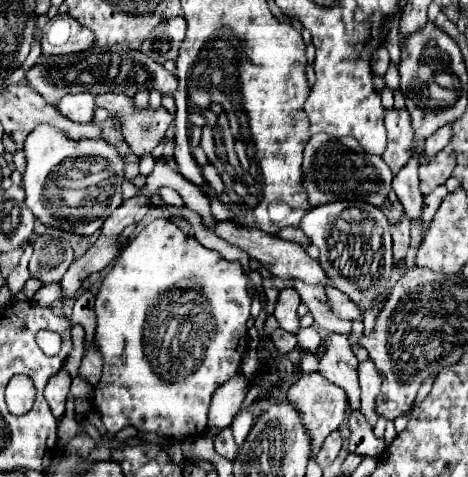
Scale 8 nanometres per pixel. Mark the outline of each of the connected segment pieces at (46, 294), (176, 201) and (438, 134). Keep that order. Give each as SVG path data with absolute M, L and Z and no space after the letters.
M48 284L48 286L42 286L36 294L34 294L34 302L38 306L52 306L54 300L60 298L60 288L58 284Z
M162 188L162 190L159 190L158 195L171 206L181 207L184 205L179 194L171 188Z
M442 126L440 130L436 130L436 132L426 140L426 144L424 144L426 156L428 156L428 158L434 158L442 148L446 148L446 146L448 146L450 136L452 136L450 126Z

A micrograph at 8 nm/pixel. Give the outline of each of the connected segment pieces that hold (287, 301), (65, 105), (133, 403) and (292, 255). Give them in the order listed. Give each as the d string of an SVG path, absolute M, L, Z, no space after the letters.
M284 288L284 290L280 290L276 306L274 306L274 316L280 324L280 328L284 328L286 332L292 332L292 334L296 334L300 328L298 314L296 314L298 304L300 304L300 296L292 288Z
M68 94L56 102L62 116L72 122L90 122L94 118L94 96L92 94Z
M154 220L150 222L128 246L122 248L116 264L112 270L106 274L102 280L100 292L96 294L96 316L98 316L98 328L94 336L94 346L104 358L104 376L100 384L94 388L94 408L102 416L102 424L110 434L116 434L122 430L126 424L134 424L140 432L152 432L162 438L172 438L172 440L184 440L184 438L198 438L204 434L208 428L208 408L212 394L226 382L230 380L242 364L242 356L248 348L246 344L246 320L250 318L250 296L246 290L248 278L240 266L240 262L228 262L224 260L216 250L204 248L196 238L186 236L174 222L170 220Z
M216 222L212 232L218 238L230 242L232 246L238 246L240 250L244 250L252 260L258 260L274 276L280 276L280 278L300 278L306 284L326 284L326 274L320 268L318 260L310 258L300 244L286 242L286 240L282 240L278 236L266 234L266 232L260 232L260 230L252 230L248 226L240 226L240 224L234 224L234 222Z

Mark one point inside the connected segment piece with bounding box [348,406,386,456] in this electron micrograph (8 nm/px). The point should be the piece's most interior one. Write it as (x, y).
(362, 441)

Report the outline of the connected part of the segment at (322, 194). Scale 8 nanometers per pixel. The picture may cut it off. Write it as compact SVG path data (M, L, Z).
M316 134L308 140L302 162L302 186L308 194L310 206L320 206L326 202L348 200L348 202L368 202L378 208L384 204L390 184L392 170L380 156L372 156L360 148L352 138L334 138L328 134Z

